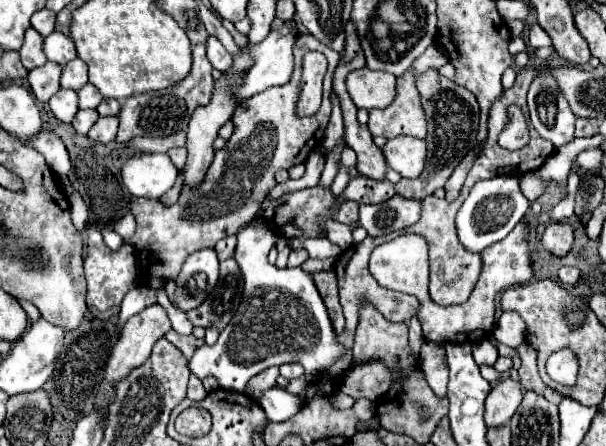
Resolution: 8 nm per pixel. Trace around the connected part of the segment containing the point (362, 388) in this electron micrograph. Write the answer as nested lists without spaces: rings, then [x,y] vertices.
[[[354,362],[345,374],[339,390],[352,398],[368,398],[376,402],[394,384],[394,372],[380,362]]]

